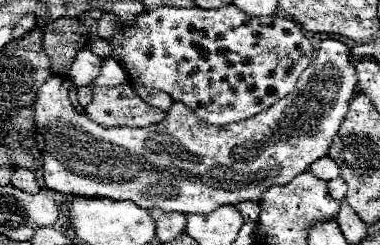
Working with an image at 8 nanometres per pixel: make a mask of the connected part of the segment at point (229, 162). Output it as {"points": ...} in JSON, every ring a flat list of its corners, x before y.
{"points":[[323,40,315,62,311,62,309,68,299,76,295,92,287,94,285,98,281,98,279,102,275,102,265,112,259,112,259,114,255,114,255,116,251,116,247,120,241,120,237,124,227,124,227,126,211,126,211,124,205,124,199,118,195,118,195,114,191,112,191,108,187,108,181,102,175,102,173,108,171,108,171,112,159,124,153,124,153,126,147,126,147,128,111,128,109,130,109,128,101,128,99,124,95,124,93,120,89,120,87,116,77,114,77,110,73,108,73,104,69,100,69,88,73,88,73,82,67,76,65,78,63,76,53,76,53,78,49,78,39,88,39,94,37,94,37,100,35,100,37,140,39,140,39,150,43,152,43,160,45,160,45,164,43,164,45,184,47,184,47,188,53,188,53,190,63,192,63,194,103,196,103,198,113,198,113,200,131,200,131,202,135,202,141,208,159,208,159,210,165,210,165,212,183,212,183,214,189,214,189,212,209,214,209,212,213,212,213,210,217,210,219,206,225,206,225,204,237,206,237,204,247,202,247,200,259,202,261,196,263,196,263,192,267,192,267,188,277,186,277,184,291,182,297,174,305,172,317,158,321,158,321,156,325,156,329,152,331,140,339,132,339,124,343,124,343,116,347,116,347,108,349,108,351,98,355,94,355,84,357,84,357,80,355,80,355,66,349,60,349,48,343,42,339,42,339,40]]}

